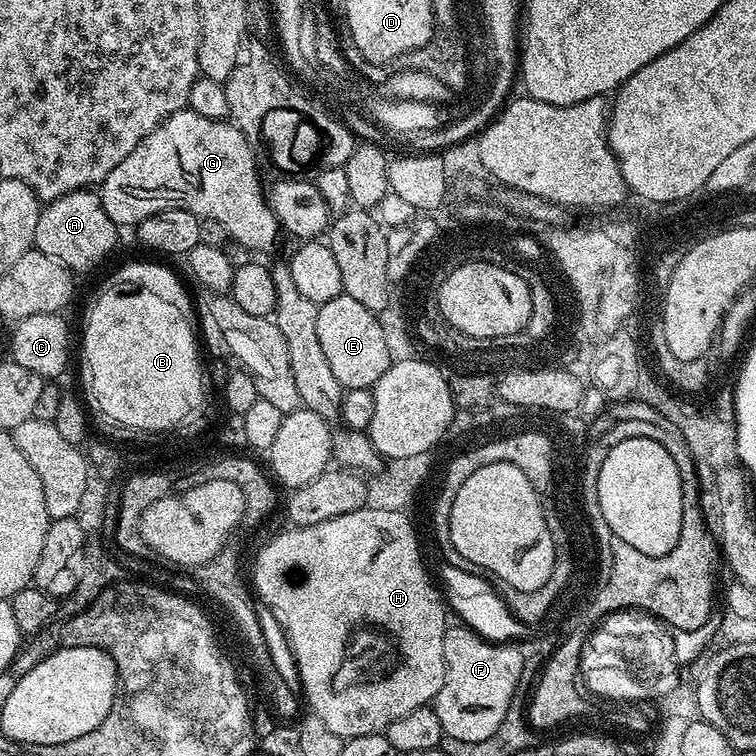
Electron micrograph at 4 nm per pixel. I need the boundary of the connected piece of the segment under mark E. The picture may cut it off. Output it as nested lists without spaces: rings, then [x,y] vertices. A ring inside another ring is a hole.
[[[341,294],[330,302],[319,305],[318,314],[318,338],[322,342],[322,350],[326,354],[326,358],[330,361],[330,367],[334,369],[334,378],[338,378],[338,382],[346,390],[349,388],[372,388],[378,382],[378,378],[382,378],[382,374],[386,374],[390,363],[386,348],[386,341],[383,337],[382,326],[380,325],[377,313],[362,306],[360,302],[356,302],[354,298]]]

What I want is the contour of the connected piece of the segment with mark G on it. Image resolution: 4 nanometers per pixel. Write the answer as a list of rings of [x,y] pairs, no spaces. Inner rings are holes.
[[[191,110],[176,112],[110,170],[98,195],[106,214],[118,226],[135,226],[167,208],[181,208],[201,220],[222,222],[229,237],[242,247],[268,252],[276,244],[278,223],[265,185],[260,185],[256,151],[227,119],[211,120]]]

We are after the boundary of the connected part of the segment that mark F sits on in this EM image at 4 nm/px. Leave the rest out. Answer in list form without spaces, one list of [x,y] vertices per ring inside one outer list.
[[[467,626],[459,627],[449,627],[444,633],[444,685],[436,695],[434,707],[438,714],[438,722],[442,722],[442,730],[446,736],[465,742],[480,743],[490,738],[506,717],[511,695],[521,683],[520,675],[526,671],[524,652],[507,643],[491,643]]]

